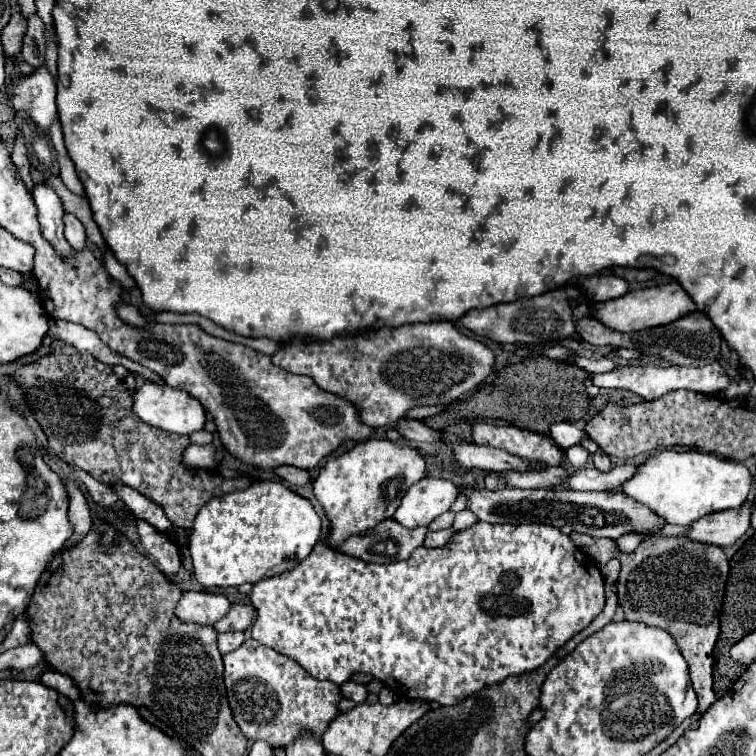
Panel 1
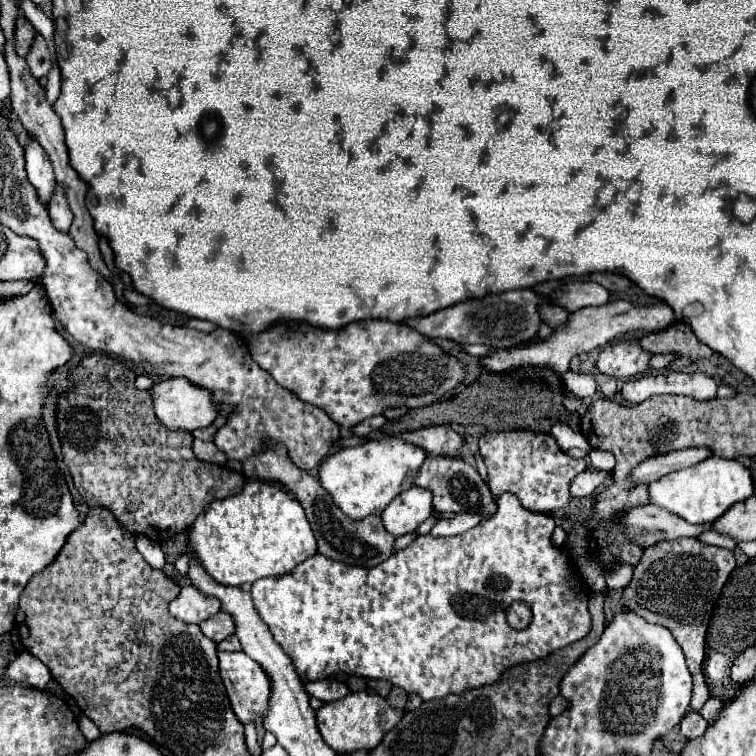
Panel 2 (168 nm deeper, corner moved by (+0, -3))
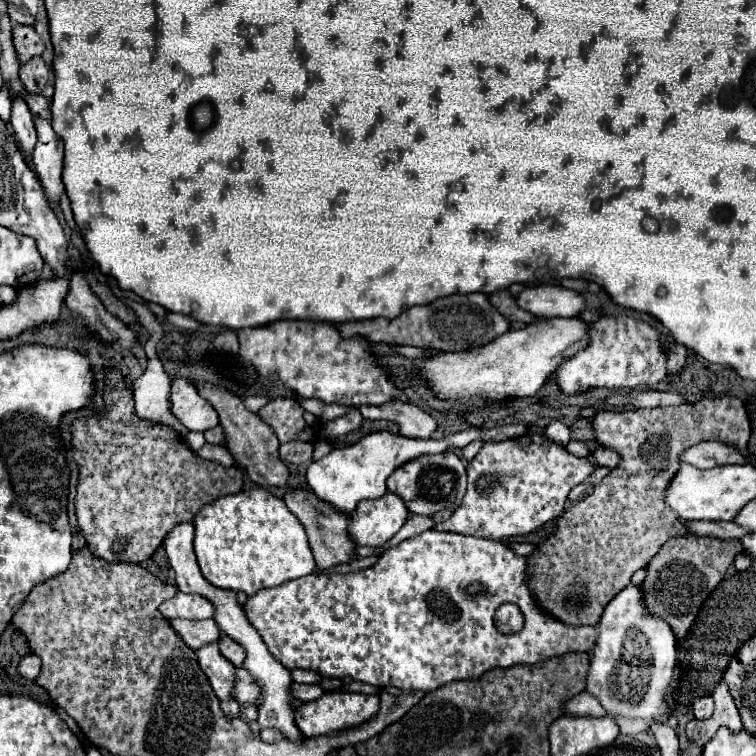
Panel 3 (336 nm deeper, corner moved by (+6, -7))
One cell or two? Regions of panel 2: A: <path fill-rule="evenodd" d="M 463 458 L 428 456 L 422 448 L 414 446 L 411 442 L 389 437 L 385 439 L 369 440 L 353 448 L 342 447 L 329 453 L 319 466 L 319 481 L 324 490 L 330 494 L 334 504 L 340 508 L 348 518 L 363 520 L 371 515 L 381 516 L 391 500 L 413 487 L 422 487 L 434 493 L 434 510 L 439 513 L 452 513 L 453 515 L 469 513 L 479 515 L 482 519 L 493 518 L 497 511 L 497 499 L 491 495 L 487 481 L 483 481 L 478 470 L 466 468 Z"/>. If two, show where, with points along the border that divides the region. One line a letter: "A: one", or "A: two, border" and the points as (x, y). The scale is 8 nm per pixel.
A: two, border (427, 455), (414, 478), (415, 486)

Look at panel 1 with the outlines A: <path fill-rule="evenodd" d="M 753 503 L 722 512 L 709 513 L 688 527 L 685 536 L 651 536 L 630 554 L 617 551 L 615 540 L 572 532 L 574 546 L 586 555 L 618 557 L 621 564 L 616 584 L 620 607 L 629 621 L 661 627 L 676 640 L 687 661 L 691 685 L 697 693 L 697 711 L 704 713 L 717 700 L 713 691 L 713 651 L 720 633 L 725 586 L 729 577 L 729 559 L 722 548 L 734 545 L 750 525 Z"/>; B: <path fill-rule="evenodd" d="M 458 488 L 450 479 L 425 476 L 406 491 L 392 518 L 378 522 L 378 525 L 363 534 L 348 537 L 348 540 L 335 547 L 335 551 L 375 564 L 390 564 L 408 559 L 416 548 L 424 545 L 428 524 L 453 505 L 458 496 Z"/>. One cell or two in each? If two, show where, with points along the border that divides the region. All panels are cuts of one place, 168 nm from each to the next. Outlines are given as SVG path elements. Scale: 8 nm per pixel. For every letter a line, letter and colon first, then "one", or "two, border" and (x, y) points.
A: two, border (685, 537), (700, 542), (716, 544), (721, 548)
B: two, border (392, 518), (407, 528), (426, 528)

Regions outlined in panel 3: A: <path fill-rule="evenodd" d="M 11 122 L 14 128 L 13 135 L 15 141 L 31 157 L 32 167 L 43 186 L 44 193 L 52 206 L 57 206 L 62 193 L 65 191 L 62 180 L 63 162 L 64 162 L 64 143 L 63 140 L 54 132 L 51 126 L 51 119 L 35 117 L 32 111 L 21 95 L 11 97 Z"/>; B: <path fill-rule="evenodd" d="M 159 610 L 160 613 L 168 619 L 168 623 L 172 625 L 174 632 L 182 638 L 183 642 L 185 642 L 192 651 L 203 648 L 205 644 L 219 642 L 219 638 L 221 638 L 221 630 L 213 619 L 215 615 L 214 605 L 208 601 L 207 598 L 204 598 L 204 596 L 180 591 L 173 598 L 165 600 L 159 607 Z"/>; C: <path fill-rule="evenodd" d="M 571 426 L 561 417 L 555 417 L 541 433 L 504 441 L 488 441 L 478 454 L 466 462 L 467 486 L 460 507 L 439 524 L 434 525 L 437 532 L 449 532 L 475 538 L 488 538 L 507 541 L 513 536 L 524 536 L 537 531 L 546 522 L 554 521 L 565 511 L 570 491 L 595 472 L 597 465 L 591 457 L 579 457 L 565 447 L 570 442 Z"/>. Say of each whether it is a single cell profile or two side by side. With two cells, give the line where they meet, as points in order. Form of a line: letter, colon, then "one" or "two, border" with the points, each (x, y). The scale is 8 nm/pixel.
A: two, border (35, 117), (33, 125), (35, 127), (36, 140), (31, 149), (30, 156)
B: two, border (168, 619), (190, 619), (212, 619)
C: two, border (542, 431), (550, 439), (565, 446)

